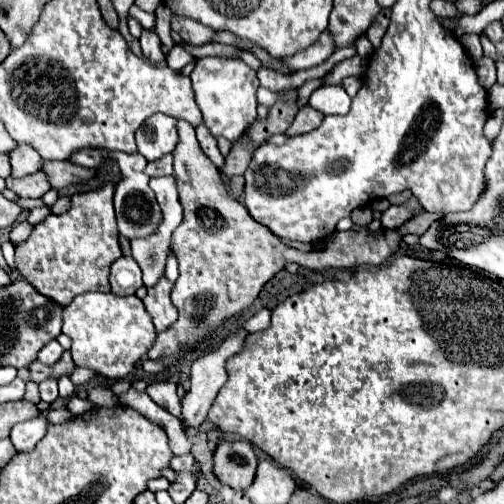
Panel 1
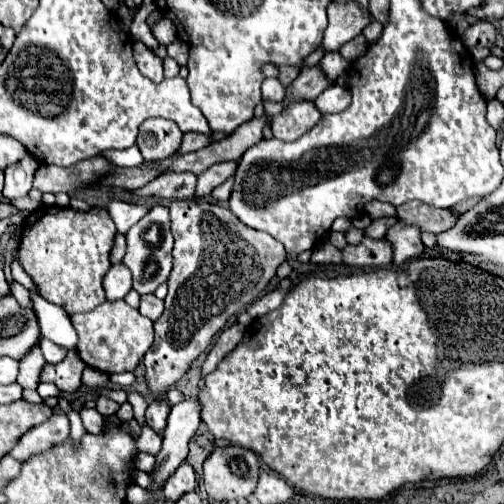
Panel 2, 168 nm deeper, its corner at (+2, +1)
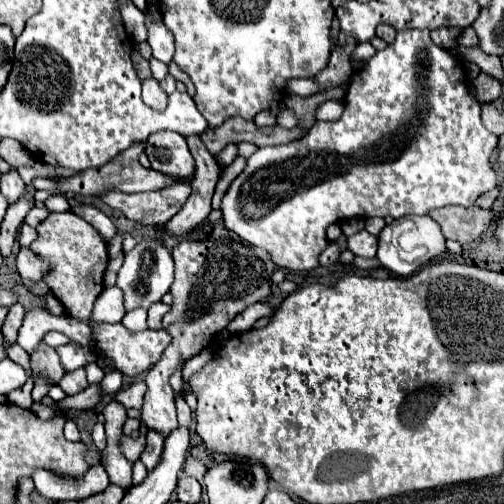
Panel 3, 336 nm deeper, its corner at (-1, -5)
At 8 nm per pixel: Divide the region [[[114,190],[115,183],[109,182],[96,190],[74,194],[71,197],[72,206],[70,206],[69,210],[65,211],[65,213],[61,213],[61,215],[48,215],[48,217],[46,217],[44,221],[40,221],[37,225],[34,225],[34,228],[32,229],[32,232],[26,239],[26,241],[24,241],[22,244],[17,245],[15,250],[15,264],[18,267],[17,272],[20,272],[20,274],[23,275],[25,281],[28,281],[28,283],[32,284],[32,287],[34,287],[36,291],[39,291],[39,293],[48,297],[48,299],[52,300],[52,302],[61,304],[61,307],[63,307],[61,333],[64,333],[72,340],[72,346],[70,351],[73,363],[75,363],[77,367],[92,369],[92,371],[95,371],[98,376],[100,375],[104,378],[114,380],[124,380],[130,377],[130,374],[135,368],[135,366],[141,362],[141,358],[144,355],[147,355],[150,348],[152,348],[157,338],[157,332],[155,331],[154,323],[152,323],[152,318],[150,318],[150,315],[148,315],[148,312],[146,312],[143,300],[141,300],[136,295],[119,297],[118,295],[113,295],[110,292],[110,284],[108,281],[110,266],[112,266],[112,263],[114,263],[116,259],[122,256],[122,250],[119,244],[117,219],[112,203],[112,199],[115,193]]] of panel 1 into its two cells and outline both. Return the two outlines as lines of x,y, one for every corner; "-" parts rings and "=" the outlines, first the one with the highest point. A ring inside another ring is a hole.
115,183
71,197
70,209
61,215
50,214
34,225
31,234
16,247
17,272
25,281
52,302
69,305
77,295
110,292
110,266
122,256
119,231
112,199
=
88,292
81,295
77,295
76,298
74,298
74,300
72,300
72,302
69,305
63,308
61,333
64,333
65,335
67,335
67,337
71,338
72,340
72,346
70,349
71,357
73,363
75,363
77,367
92,369
92,371
95,371
95,373
98,376
100,375
104,378
114,380
124,380
130,377
130,374
135,368
135,366
141,362
141,358
144,355
147,355
148,351
150,350
150,348
152,348
157,338
157,332
155,331
154,323
152,323
152,318
150,318
148,312
146,312
143,300
141,300
136,295
119,297
118,295
113,295
111,292

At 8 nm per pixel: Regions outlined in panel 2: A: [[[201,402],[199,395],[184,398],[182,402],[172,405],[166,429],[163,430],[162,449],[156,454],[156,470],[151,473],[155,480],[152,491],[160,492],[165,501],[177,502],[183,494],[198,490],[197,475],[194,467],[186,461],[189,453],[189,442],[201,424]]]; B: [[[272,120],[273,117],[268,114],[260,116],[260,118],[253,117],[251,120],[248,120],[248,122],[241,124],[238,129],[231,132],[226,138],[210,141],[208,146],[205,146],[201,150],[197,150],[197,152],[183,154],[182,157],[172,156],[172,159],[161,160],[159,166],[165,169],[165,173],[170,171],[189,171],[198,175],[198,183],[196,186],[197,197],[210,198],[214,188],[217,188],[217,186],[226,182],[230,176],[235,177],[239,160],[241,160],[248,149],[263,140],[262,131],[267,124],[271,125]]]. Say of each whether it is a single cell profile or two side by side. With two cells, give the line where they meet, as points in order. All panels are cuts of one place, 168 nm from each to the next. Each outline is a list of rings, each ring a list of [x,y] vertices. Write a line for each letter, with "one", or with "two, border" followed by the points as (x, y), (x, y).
A: two, border (185, 461), (168, 476), (163, 486), (158, 490)
B: two, border (238, 161), (229, 159), (213, 163), (198, 175)

